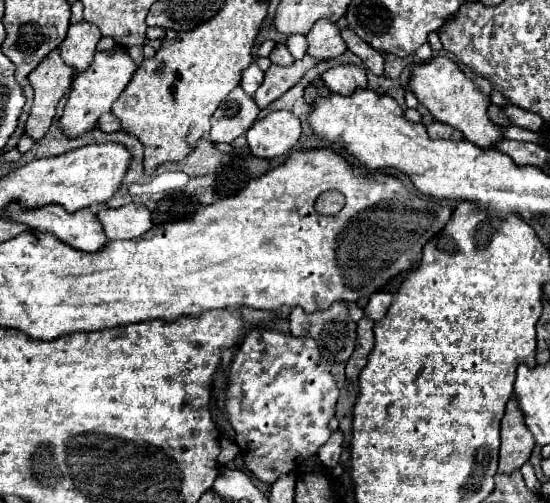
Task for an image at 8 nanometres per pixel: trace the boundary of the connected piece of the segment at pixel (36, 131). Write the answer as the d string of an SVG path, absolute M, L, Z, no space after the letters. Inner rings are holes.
M54 49L32 71L28 79L34 87L34 105L26 123L26 135L34 141L40 141L54 119L58 101L70 89L74 69L64 63L64 59L60 57L60 49Z

